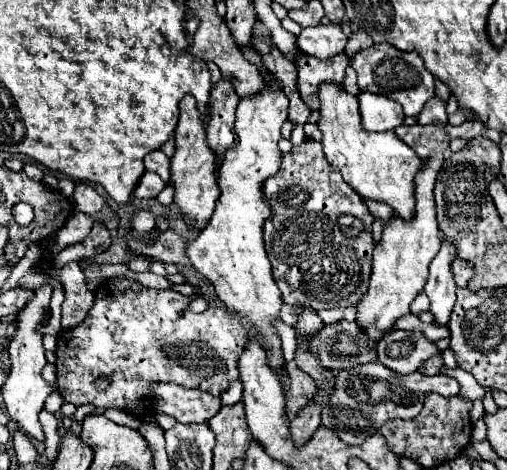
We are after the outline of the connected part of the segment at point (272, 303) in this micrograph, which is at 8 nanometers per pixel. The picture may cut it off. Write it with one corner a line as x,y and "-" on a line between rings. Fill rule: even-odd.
263,74
265,86
257,94
245,96
237,106
235,134
239,142
225,154
219,170
219,202
205,230
193,242
187,242
185,250
195,270
215,286
215,294
225,308
231,314
241,316
241,320
257,332
267,354
267,364
277,376
281,376
285,370
285,358
273,322
281,320
279,312
283,306
283,294
273,280
271,262
263,246
263,222
271,216
271,208
263,202
261,182
279,170
281,152
277,150
277,142
281,140
281,126
287,120
289,98
283,90
273,90
269,78
271,74

